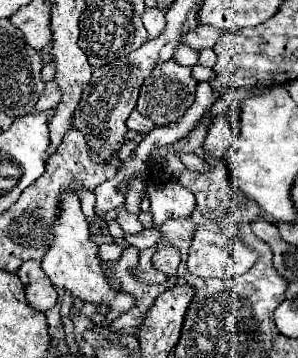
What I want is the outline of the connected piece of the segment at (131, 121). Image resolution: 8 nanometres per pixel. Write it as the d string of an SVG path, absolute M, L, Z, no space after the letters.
M137 109L129 115L129 119L127 119L127 127L129 127L131 131L135 131L135 133L141 133L141 135L147 135L149 131L155 129L153 121L151 121L149 117L141 115Z

